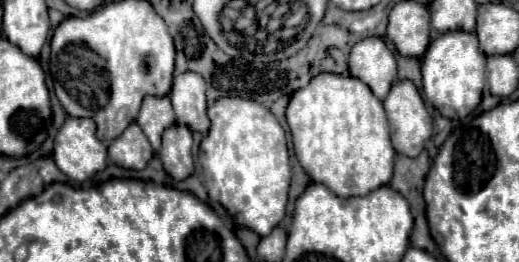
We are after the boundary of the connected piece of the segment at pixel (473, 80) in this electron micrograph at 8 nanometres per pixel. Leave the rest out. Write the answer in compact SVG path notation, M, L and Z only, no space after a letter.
M457 30L435 38L421 59L421 74L425 103L433 104L445 118L465 118L471 114L481 102L485 84L485 54L479 50L477 36Z

